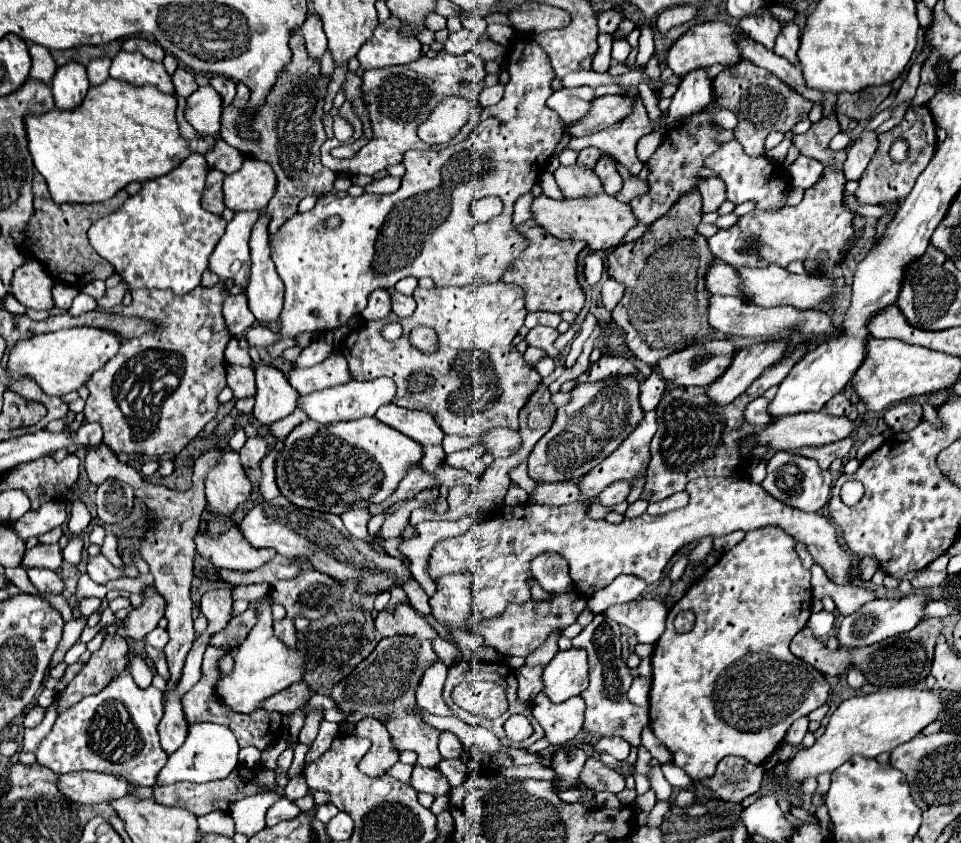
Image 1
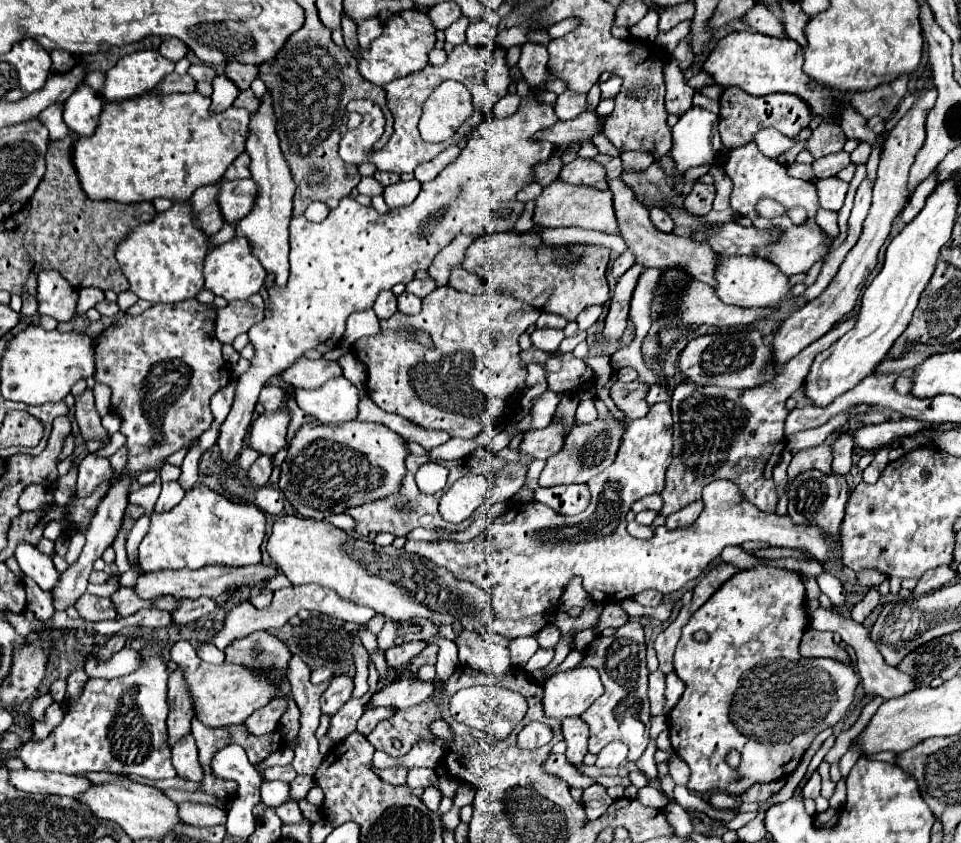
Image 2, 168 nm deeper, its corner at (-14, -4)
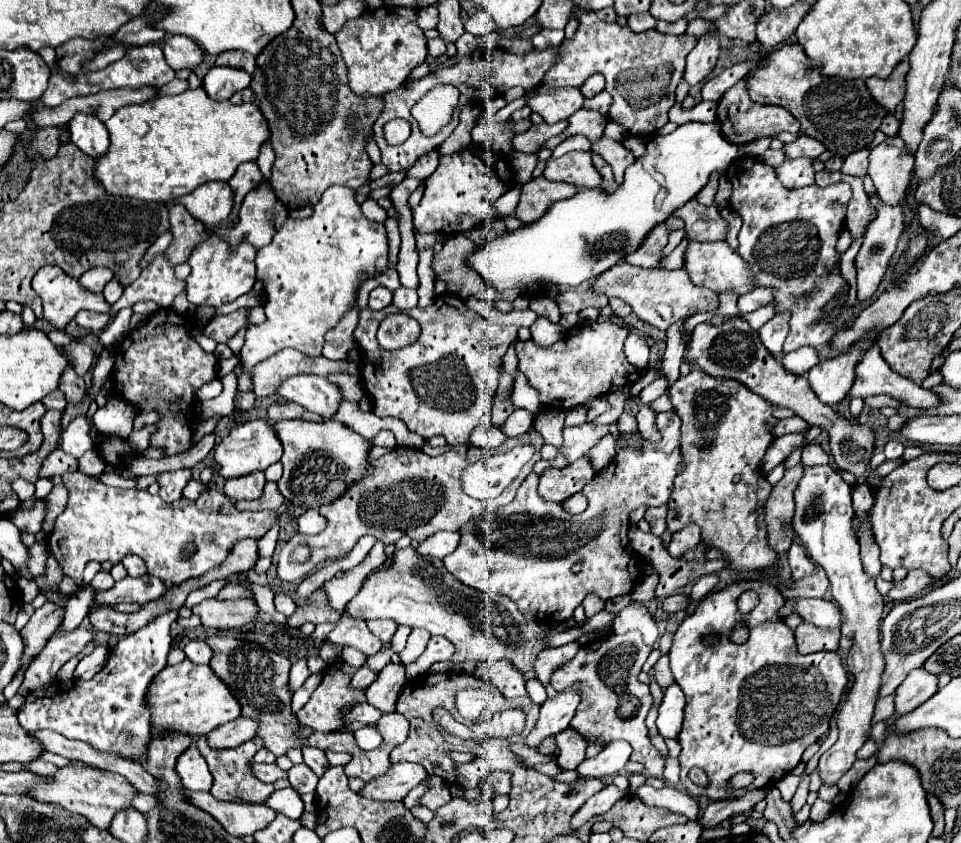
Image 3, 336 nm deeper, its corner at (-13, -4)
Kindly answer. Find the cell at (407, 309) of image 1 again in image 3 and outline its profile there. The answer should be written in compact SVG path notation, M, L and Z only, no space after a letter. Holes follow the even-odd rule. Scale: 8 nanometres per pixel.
M400 286L396 292L394 292L394 306L398 306L400 310L408 310L408 308L414 308L418 304L418 294L414 288L404 288Z

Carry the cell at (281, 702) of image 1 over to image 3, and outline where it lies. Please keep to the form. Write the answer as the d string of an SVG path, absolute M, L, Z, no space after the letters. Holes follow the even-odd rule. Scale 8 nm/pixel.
M238 718L232 720L228 724L222 724L220 728L214 728L212 732L206 734L206 740L210 744L210 748L236 748L242 742L254 738L254 732L258 730L258 724L254 724L254 720L246 720L246 718Z

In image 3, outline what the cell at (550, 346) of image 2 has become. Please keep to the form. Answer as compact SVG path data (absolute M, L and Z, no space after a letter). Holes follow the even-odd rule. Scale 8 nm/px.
M538 318L532 326L530 326L530 332L532 332L532 340L538 344L538 346L550 346L558 340L562 340L562 332L566 332L560 324L552 324L550 320L546 318Z

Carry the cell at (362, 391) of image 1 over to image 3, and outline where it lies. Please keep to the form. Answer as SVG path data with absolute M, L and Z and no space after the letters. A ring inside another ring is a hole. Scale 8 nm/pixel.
M298 374L286 378L278 386L276 396L278 400L284 402L296 402L306 410L316 412L324 418L330 418L342 402L340 390L334 384L330 384L322 376L310 376L310 374Z

